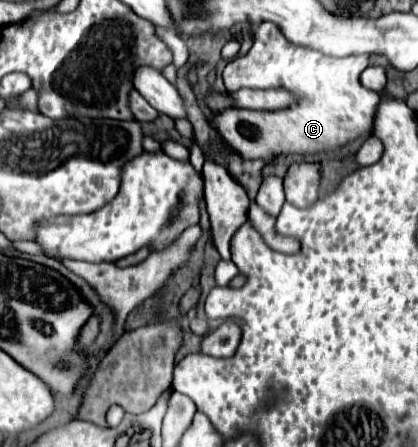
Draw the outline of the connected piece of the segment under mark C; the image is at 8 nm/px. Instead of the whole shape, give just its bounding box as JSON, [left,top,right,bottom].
[208,23,380,159]

